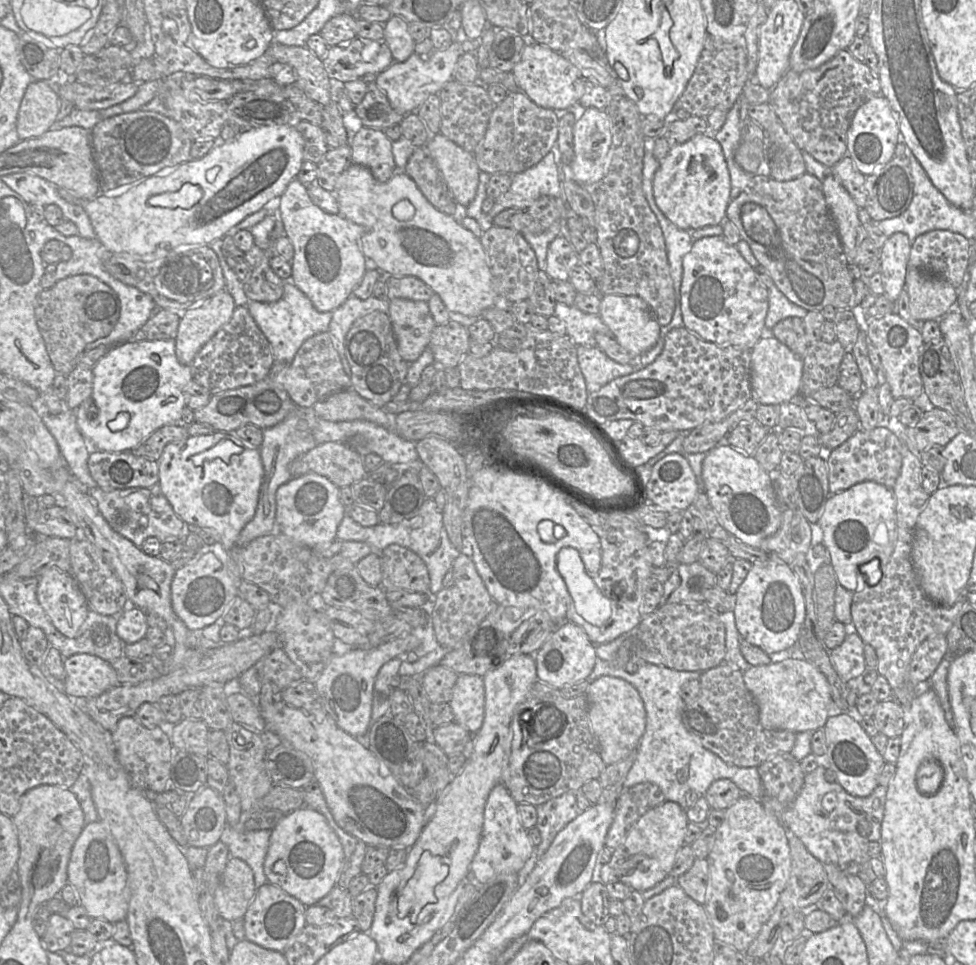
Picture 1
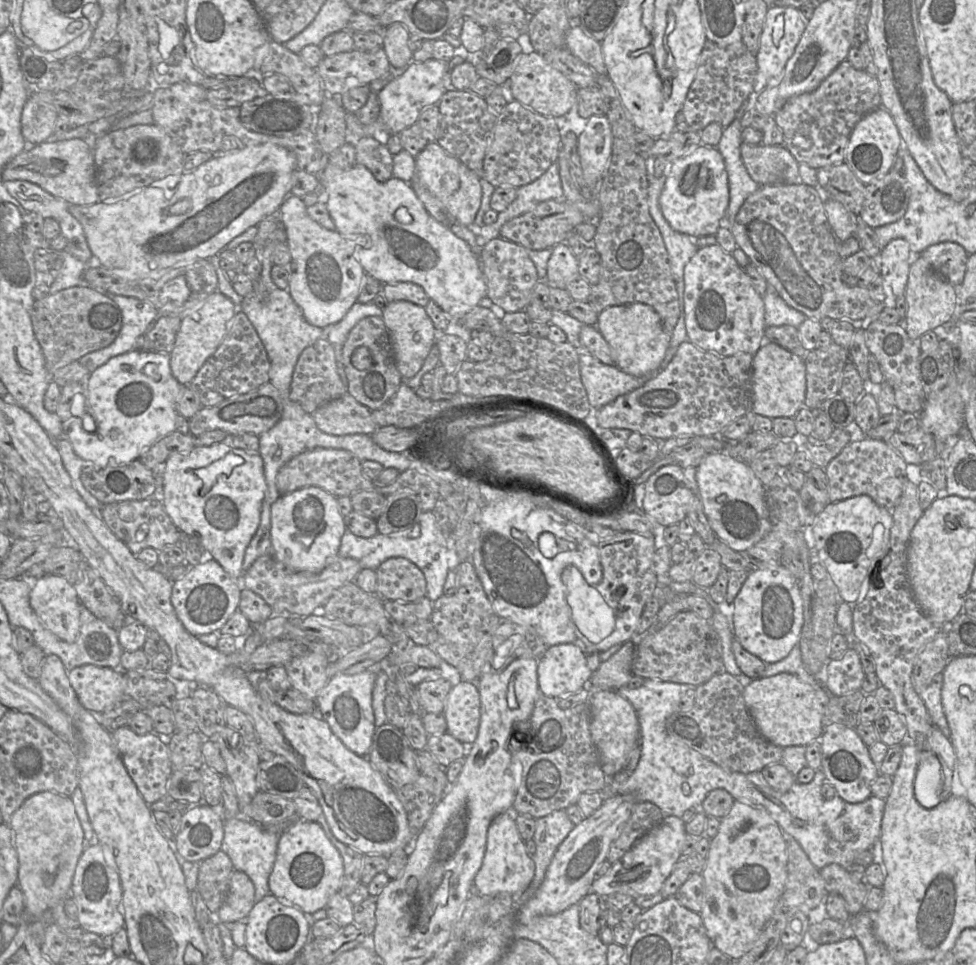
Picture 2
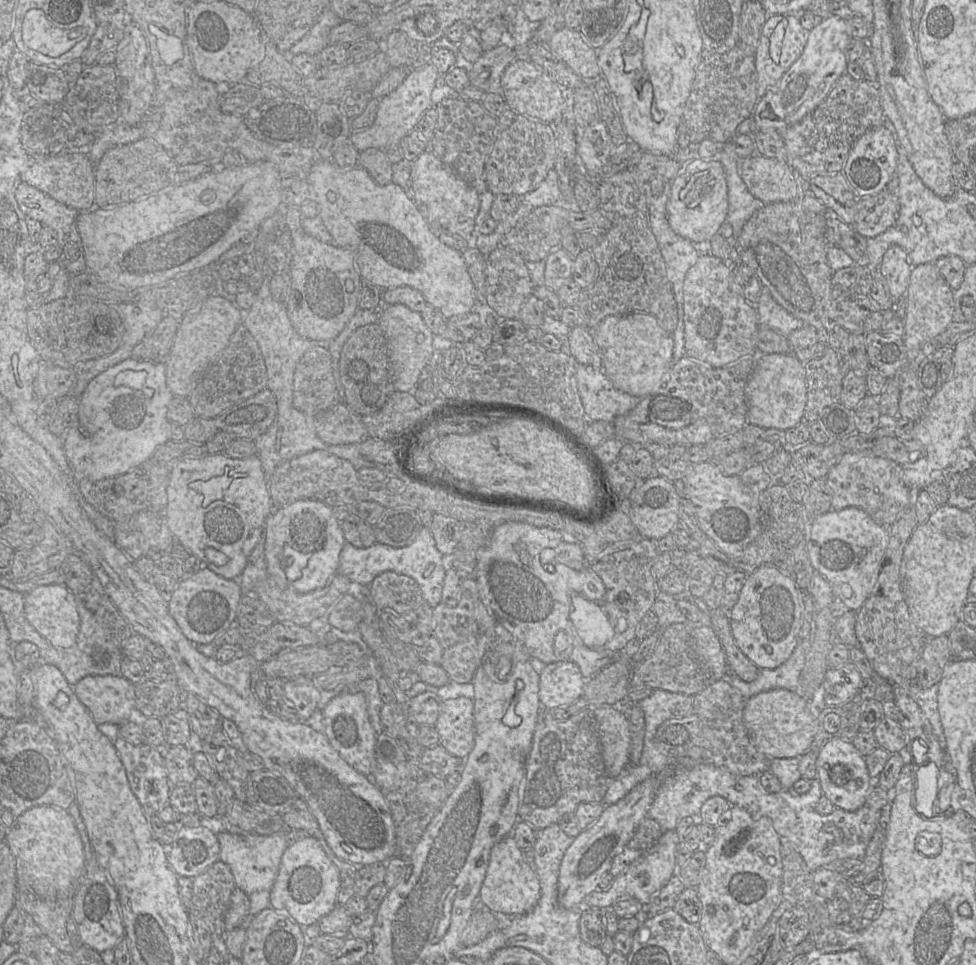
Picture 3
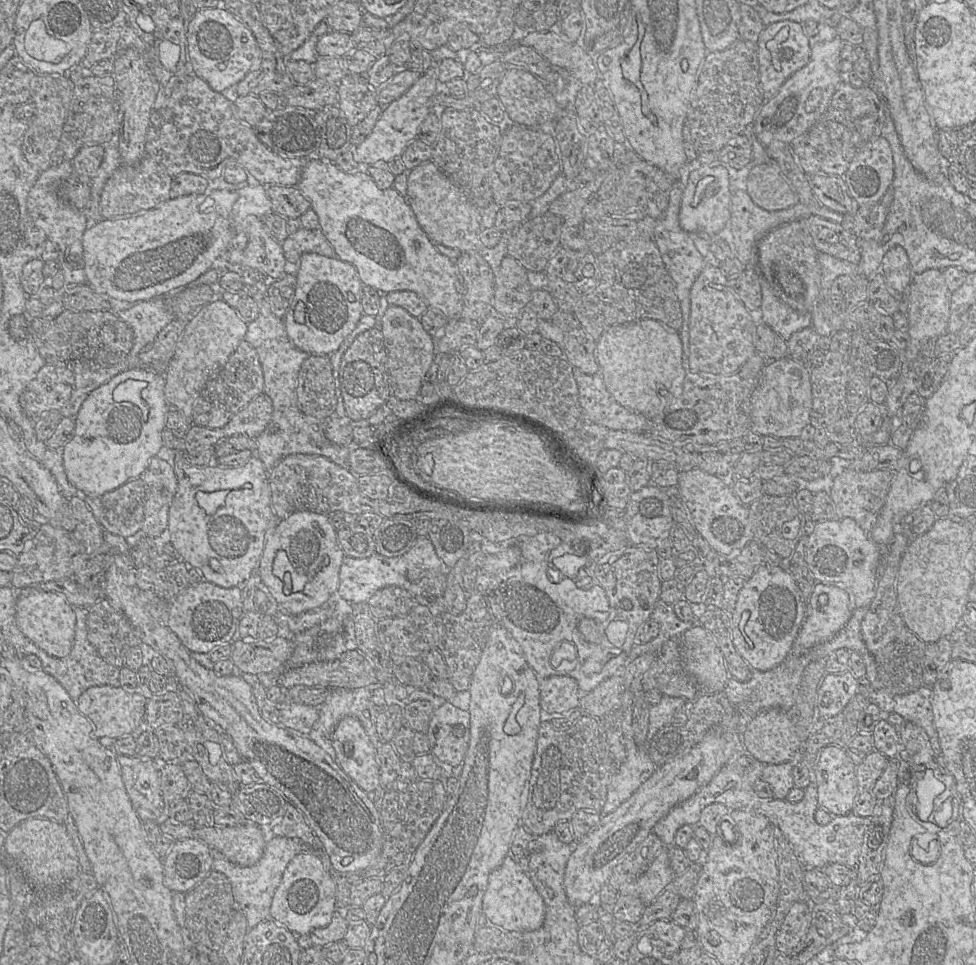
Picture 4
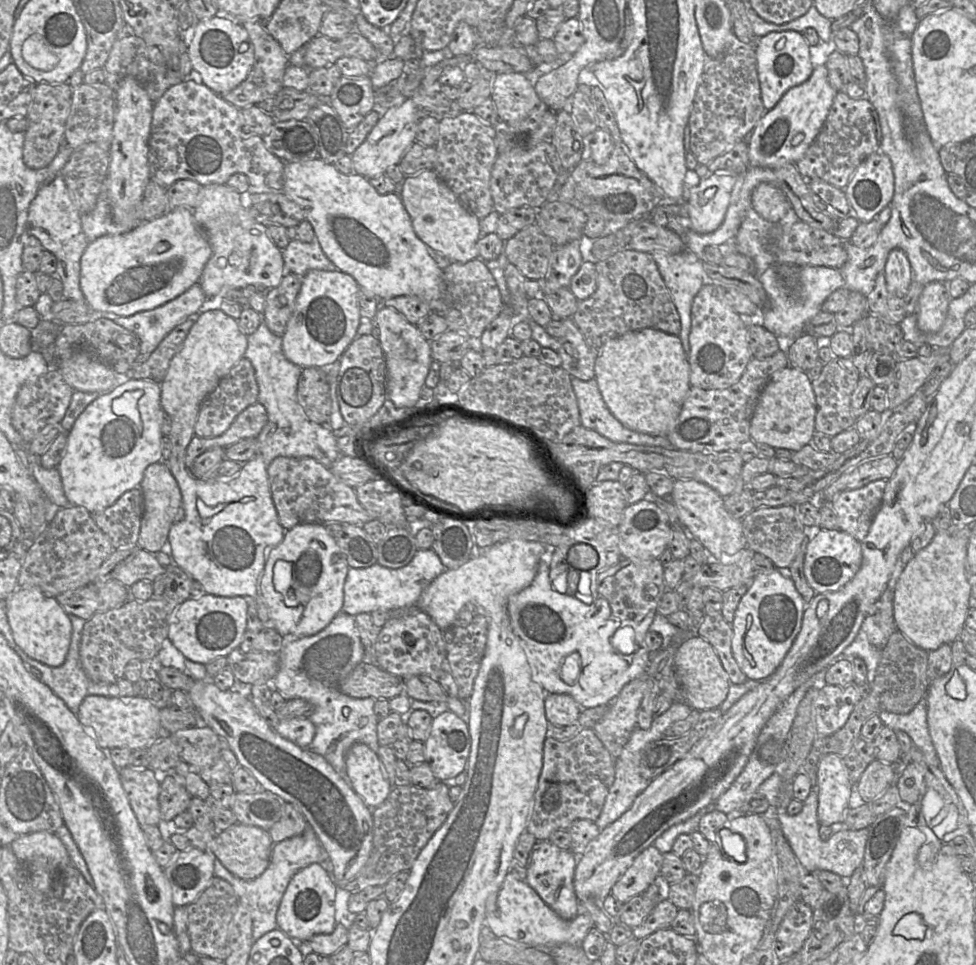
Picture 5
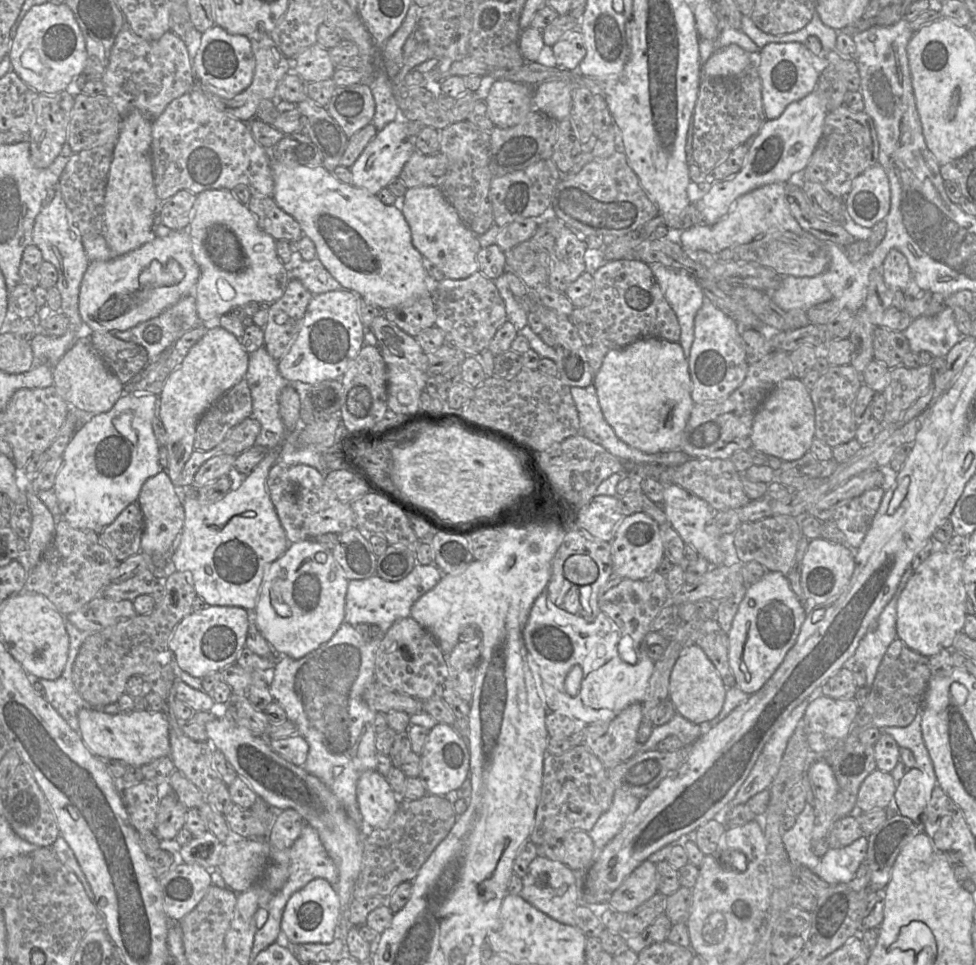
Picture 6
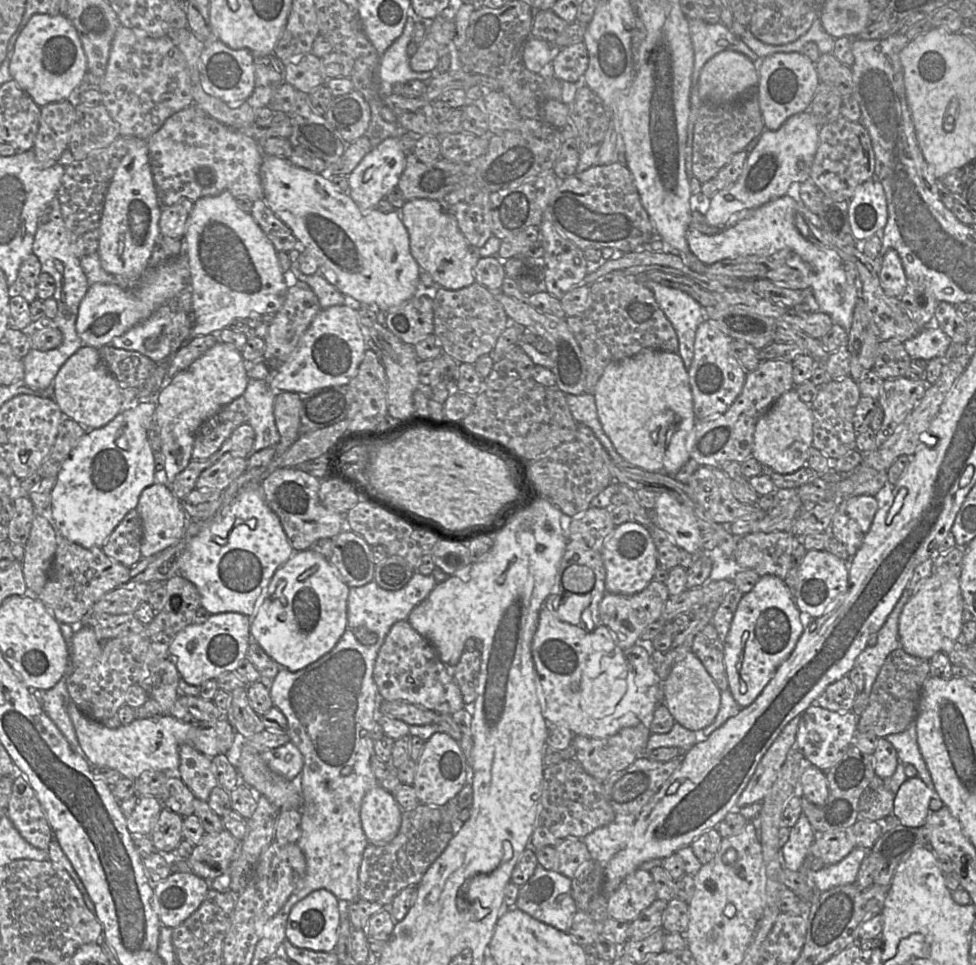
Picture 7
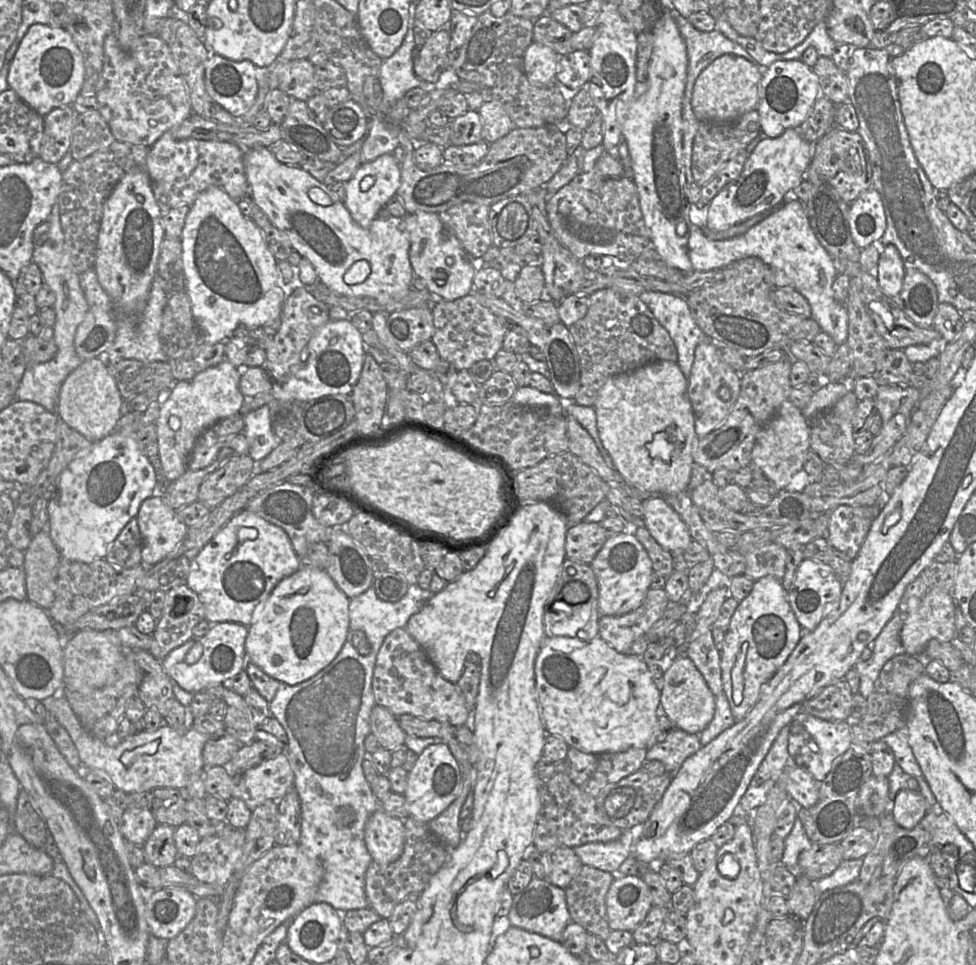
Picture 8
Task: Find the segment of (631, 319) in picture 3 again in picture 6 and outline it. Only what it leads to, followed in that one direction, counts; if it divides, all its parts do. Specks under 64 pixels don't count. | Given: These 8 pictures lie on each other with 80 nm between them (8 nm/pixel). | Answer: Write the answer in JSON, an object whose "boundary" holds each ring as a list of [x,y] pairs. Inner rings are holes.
{"boundary":[[[660,338],[640,339],[605,355],[593,384],[606,422],[623,442],[647,454],[681,450],[683,431],[694,406],[688,362],[680,342]]]}

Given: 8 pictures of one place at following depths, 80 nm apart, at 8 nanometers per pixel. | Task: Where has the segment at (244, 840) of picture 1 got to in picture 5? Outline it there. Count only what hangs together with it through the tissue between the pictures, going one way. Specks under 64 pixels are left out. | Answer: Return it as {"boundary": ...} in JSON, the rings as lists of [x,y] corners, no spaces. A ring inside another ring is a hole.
{"boundary":[[[308,825],[299,836],[273,844],[269,865],[257,878],[252,880],[238,878],[218,860],[215,860],[214,875],[229,882],[234,888],[238,901],[247,903],[253,922],[254,943],[264,934],[278,928],[276,915],[291,878],[301,869],[314,863],[321,864],[328,875],[335,880],[332,862],[319,842],[313,828]]]}

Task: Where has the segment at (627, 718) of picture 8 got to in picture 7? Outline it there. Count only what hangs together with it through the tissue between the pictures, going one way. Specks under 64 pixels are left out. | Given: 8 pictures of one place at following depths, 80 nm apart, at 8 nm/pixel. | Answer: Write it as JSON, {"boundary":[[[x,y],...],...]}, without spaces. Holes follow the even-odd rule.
{"boundary":[[[542,607],[532,641],[535,686],[541,682],[547,722],[567,727],[574,736],[611,736],[623,728],[644,723],[650,729],[658,703],[659,677],[643,645],[622,649],[604,624],[588,632],[561,621]]]}

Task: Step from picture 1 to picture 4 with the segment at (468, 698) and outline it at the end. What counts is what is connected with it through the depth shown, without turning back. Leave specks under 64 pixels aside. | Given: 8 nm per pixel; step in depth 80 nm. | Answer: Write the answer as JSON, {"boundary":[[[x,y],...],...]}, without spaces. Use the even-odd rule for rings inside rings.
{"boundary":[[[446,702],[435,709],[427,732],[432,755],[452,768],[463,764],[470,741],[470,713]]]}

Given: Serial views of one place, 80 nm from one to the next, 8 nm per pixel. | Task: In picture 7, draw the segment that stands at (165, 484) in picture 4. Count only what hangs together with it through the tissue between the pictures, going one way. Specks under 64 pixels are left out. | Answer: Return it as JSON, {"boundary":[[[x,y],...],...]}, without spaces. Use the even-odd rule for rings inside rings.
{"boundary":[[[153,483],[145,488],[140,497],[137,511],[142,521],[142,558],[155,556],[177,543],[184,535],[187,517],[180,501],[170,489],[170,485]]]}

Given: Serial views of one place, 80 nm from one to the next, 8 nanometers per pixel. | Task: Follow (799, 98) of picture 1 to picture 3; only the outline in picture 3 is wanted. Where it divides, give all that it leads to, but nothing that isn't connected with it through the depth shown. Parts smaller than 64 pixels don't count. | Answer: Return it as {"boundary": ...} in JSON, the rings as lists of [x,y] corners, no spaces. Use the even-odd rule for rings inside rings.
{"boundary":[[[846,72],[822,104],[784,132],[788,164],[805,180],[818,174],[842,172],[849,152],[859,138],[885,123],[878,81],[855,80]]]}

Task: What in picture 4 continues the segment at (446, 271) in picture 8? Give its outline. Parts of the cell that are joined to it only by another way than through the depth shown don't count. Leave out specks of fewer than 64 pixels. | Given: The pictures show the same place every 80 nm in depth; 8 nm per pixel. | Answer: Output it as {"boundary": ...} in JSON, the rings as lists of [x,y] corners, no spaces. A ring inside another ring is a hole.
{"boundary":[[[427,160],[408,172],[406,199],[418,224],[434,244],[458,249],[461,252],[479,252],[482,245],[481,211],[432,160]]]}

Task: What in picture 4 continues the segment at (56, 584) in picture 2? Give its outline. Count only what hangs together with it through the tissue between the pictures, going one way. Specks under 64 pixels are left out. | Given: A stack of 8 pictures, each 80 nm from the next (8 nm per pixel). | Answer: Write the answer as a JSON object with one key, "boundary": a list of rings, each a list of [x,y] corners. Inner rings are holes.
{"boundary":[[[24,588],[17,593],[15,618],[20,631],[38,648],[55,658],[66,657],[75,639],[74,607],[62,594],[37,588]]]}

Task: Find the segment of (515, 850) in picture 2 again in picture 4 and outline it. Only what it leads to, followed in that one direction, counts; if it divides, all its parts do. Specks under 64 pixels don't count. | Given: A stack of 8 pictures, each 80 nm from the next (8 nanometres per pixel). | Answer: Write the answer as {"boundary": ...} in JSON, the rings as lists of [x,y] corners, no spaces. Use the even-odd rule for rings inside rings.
{"boundary":[[[510,854],[489,876],[488,887],[482,902],[482,912],[492,923],[509,931],[527,932],[537,930],[544,922],[545,904],[543,898],[528,873]]]}

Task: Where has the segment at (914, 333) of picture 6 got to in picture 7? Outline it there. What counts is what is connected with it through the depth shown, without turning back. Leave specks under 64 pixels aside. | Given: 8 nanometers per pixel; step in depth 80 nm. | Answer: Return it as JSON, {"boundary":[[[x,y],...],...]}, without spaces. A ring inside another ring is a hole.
{"boundary":[[[932,320],[913,338],[904,342],[911,359],[944,358],[952,339]]]}

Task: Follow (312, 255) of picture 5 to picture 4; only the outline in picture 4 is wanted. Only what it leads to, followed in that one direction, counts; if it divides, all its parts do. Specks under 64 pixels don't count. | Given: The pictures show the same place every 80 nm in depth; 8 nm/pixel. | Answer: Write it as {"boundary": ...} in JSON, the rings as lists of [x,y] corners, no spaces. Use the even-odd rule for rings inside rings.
{"boundary":[[[300,228],[297,232],[289,234],[280,244],[286,260],[294,264],[299,263],[304,253],[336,256],[332,245],[319,228],[312,230]]]}

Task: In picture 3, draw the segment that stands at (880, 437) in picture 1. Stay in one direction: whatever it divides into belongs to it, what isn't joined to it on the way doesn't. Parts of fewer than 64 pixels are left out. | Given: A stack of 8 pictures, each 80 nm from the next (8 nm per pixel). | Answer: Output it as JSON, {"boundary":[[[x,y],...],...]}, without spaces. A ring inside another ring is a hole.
{"boundary":[[[872,450],[843,453],[826,480],[831,490],[832,510],[858,507],[888,529],[910,506],[910,490],[904,483],[902,467],[890,459],[874,455]]]}

